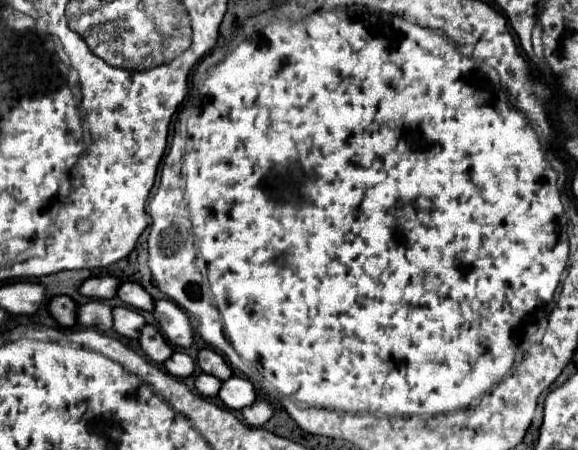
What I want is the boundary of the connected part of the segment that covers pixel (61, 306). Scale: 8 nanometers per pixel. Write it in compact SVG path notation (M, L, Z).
M56 296L50 302L50 314L64 328L74 328L78 322L78 306L70 296Z

